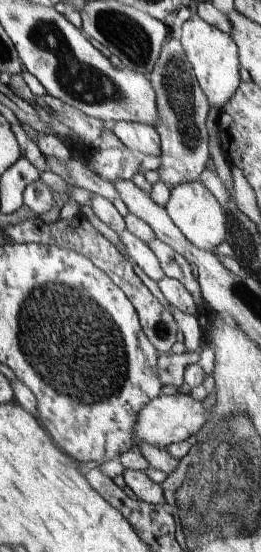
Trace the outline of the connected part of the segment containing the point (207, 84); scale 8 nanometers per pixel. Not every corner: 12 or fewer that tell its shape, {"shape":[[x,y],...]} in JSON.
{"shape":[[199,17],[179,40],[218,110],[235,95],[241,65],[229,34]]}

